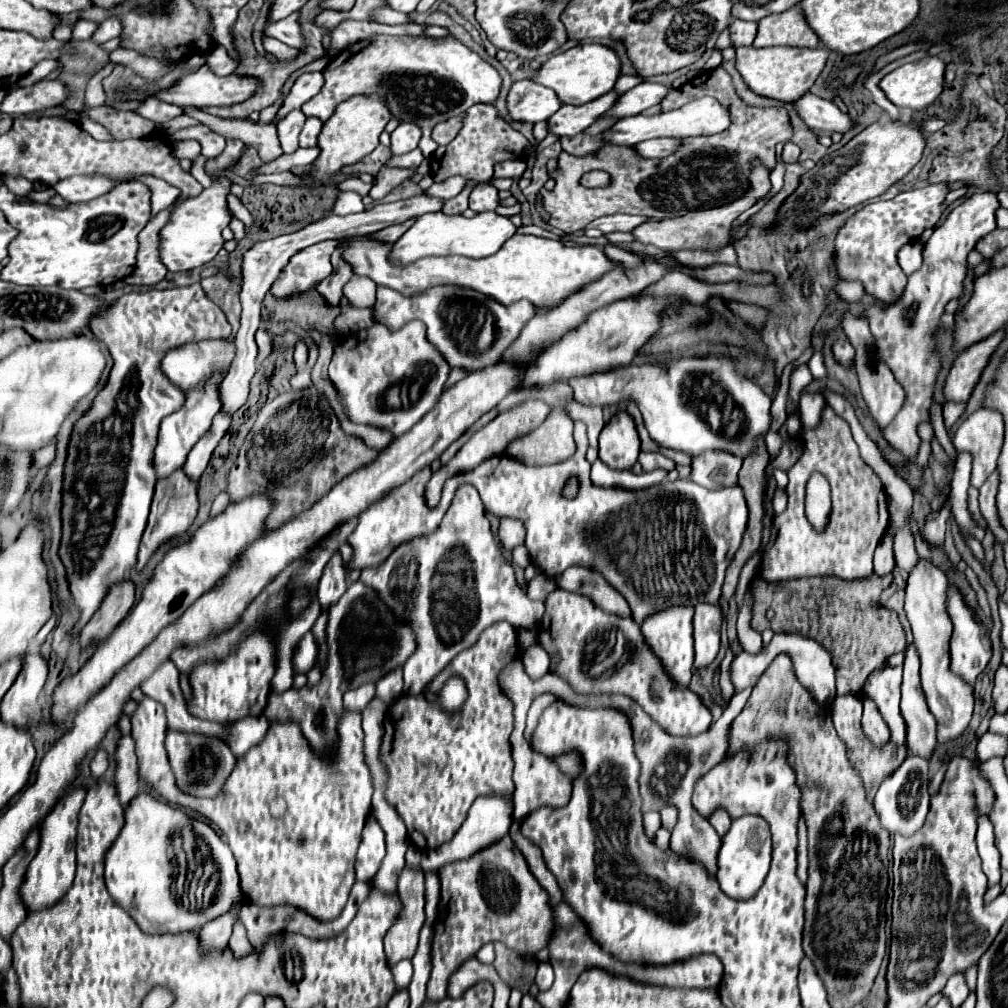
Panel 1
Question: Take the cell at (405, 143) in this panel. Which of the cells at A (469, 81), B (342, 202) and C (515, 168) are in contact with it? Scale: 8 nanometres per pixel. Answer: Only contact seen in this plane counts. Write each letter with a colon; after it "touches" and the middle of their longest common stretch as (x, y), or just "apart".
A: touches (418, 127)
B: apart
C: apart

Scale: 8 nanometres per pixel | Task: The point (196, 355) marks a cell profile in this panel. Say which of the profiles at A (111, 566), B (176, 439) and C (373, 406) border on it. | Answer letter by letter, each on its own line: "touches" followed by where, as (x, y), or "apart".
A: touches (178, 346)
B: touches (199, 384)
C: apart

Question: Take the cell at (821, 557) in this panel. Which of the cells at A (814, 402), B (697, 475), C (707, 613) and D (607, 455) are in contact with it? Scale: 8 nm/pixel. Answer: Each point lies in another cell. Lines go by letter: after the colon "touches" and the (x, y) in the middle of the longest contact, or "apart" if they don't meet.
A: touches (815, 425)
B: apart
C: apart
D: apart

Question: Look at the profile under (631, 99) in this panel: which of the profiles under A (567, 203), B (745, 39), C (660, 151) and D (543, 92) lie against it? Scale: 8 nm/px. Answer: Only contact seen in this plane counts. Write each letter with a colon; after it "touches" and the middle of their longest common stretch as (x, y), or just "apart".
A: touches (664, 96)
B: apart
C: apart
D: apart

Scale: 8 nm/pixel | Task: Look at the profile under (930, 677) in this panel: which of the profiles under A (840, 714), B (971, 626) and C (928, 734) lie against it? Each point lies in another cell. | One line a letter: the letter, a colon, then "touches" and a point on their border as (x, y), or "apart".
A: apart
B: touches (950, 640)
C: touches (924, 694)

